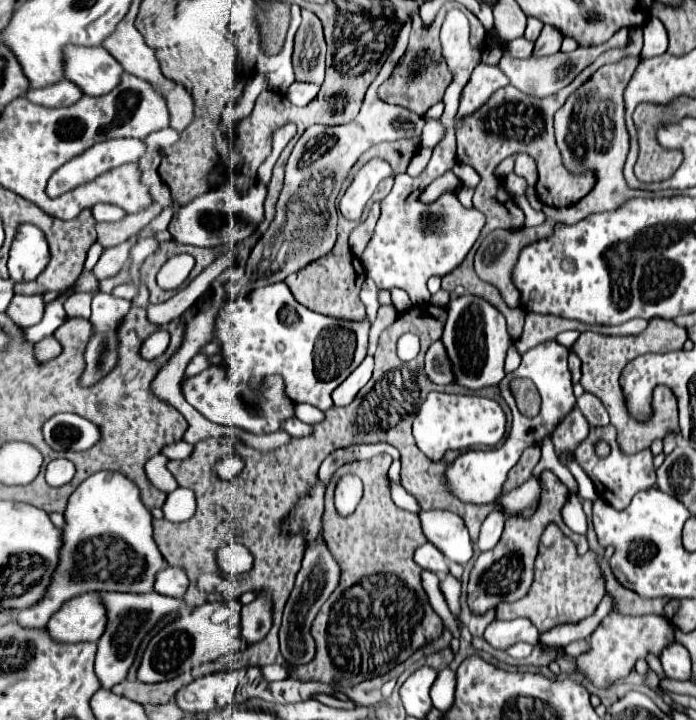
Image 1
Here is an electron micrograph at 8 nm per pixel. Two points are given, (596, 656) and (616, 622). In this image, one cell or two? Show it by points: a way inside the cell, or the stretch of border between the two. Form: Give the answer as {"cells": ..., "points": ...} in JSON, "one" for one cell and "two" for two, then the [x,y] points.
{"cells":"one","points":[[604,639]]}

